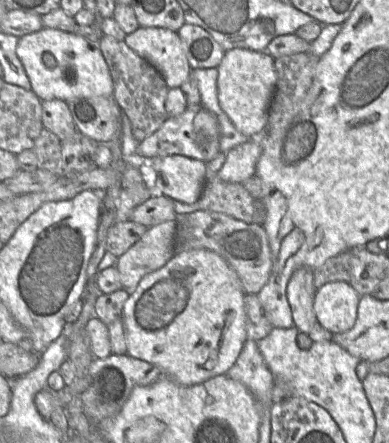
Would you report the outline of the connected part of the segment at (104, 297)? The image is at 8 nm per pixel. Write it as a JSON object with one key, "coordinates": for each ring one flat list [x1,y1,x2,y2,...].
{"coordinates":[[120,289,111,294,101,294,95,306,95,315,107,326,112,353,127,354,127,340,124,326,124,305,130,293]]}

